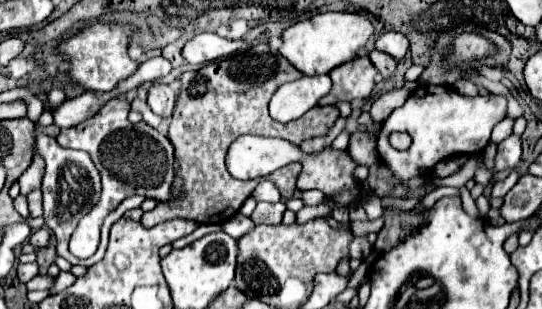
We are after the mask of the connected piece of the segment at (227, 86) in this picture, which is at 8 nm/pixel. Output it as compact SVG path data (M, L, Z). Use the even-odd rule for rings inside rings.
M268 44L252 46L250 50L228 56L220 62L212 62L196 72L184 72L180 98L168 128L168 138L176 150L172 198L168 202L160 202L152 212L144 212L142 224L150 228L174 218L196 220L200 224L222 224L232 218L258 184L258 180L236 180L230 176L224 164L228 146L242 134L280 136L292 144L300 144L306 138L324 136L340 116L334 106L316 106L302 118L286 124L268 116L268 102L272 94L282 84L298 78L302 78L302 72L288 64L288 60Z

